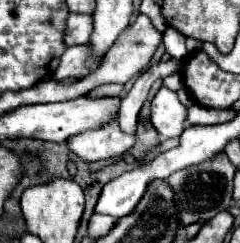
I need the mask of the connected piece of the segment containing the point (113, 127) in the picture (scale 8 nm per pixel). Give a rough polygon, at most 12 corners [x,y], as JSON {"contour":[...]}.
{"contour":[[115,116],[67,144],[81,160],[99,162],[127,152],[135,136]]}

